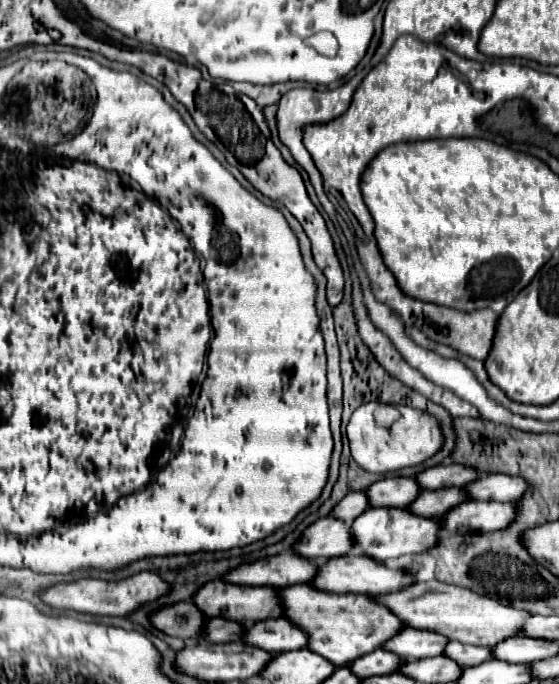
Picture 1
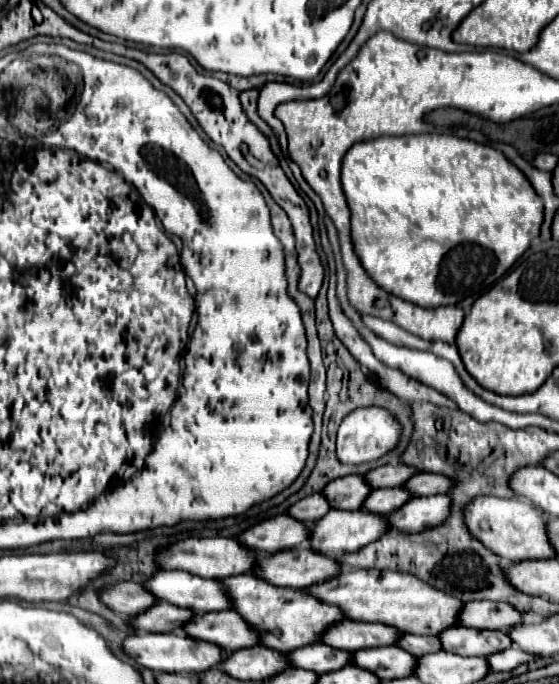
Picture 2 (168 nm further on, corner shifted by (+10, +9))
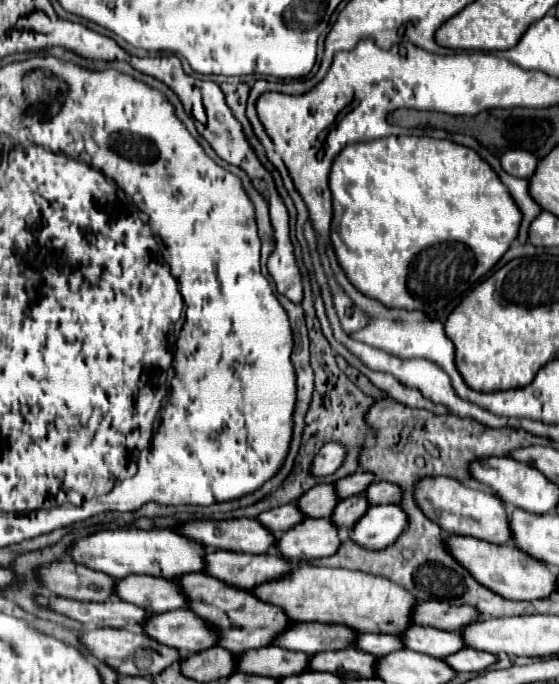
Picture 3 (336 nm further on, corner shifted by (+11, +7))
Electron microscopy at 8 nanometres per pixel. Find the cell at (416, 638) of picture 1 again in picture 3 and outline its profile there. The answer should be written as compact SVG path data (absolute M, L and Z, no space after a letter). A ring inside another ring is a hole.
M292 623L272 641L272 645L280 649L314 655L320 651L344 649L346 645L354 645L354 639L356 639L356 633L344 625Z

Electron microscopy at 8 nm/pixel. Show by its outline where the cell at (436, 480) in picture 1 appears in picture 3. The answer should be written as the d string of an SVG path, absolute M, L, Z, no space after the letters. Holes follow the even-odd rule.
M356 471L348 477L342 477L334 483L334 489L336 489L336 497L338 499L346 499L346 497L352 497L352 495L360 495L364 493L364 487L374 481L372 475L364 473L364 471Z

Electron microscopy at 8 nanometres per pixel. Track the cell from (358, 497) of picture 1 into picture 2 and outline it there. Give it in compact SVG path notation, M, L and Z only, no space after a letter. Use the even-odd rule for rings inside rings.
M313 493L313 495L297 501L289 509L289 515L303 521L309 527L313 527L319 519L325 517L325 513L329 513L329 509L331 509L331 505L329 505L327 497L323 493Z

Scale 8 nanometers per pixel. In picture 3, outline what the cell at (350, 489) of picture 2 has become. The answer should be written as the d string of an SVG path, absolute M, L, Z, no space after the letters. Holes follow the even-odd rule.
M316 485L310 491L306 491L298 501L296 507L304 513L304 517L310 519L326 519L332 515L332 507L336 507L336 491L332 491L332 485Z

